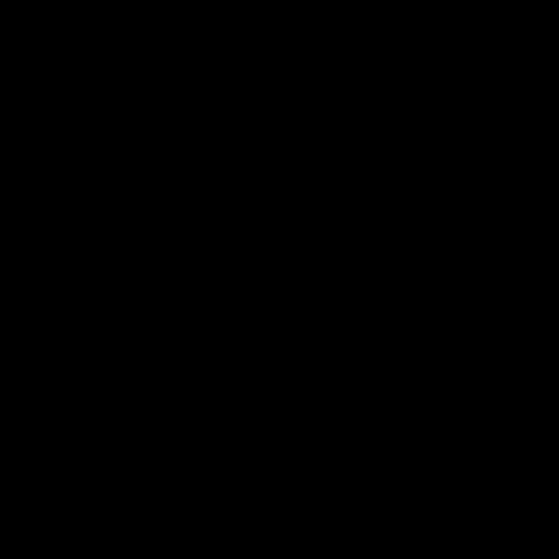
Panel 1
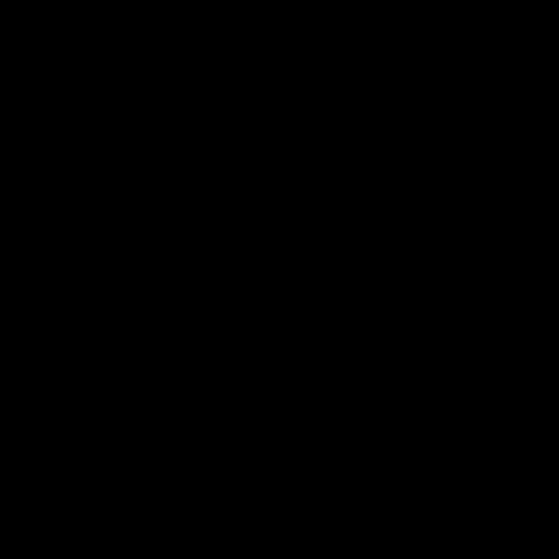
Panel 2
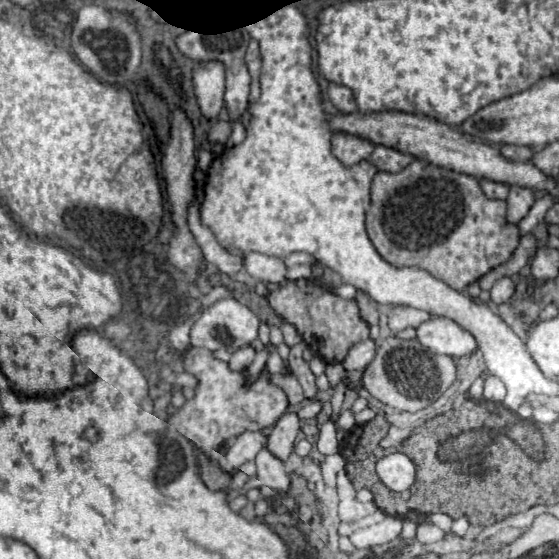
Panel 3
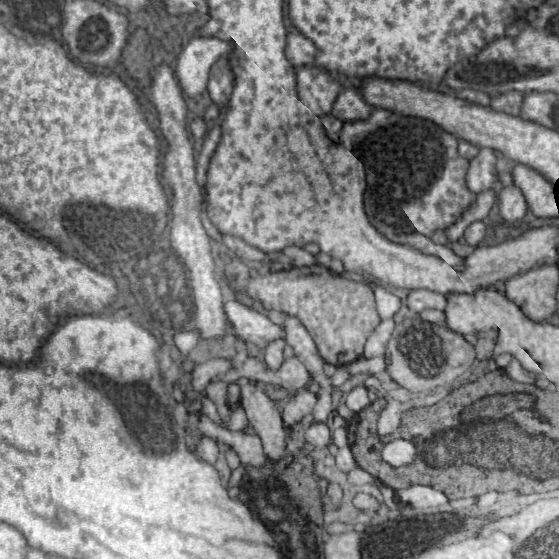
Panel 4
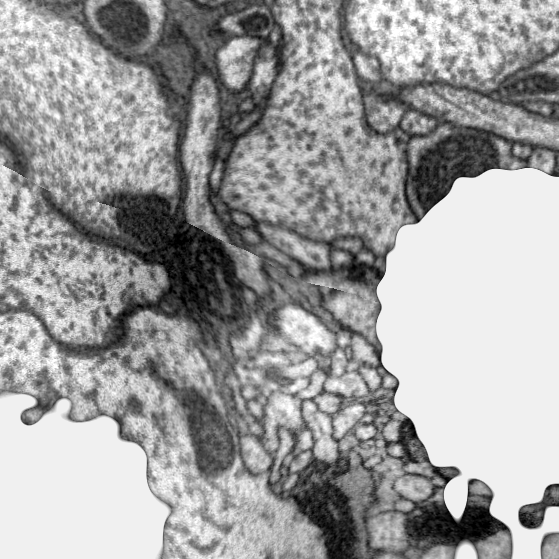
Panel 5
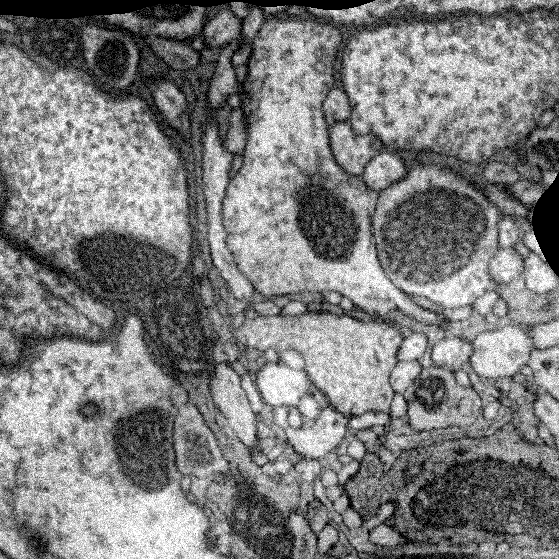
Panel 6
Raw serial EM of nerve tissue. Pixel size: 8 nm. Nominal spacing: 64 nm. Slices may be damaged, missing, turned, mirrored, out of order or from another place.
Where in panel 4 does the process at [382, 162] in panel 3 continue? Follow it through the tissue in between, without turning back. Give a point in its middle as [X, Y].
[350, 107]

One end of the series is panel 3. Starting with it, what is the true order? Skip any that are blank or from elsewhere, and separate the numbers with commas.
3, 5, 4, 6

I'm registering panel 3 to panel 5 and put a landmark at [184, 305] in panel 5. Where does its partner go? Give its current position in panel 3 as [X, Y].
[128, 320]

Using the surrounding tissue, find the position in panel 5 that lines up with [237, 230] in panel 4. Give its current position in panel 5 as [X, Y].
[260, 210]

